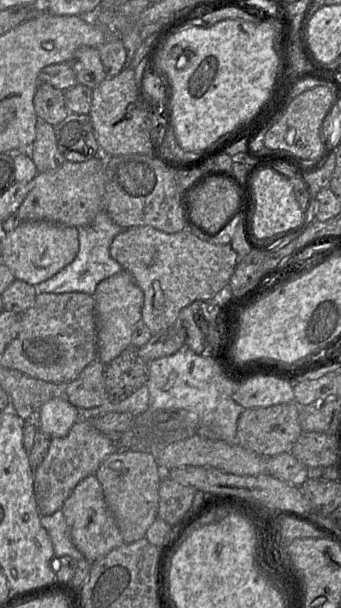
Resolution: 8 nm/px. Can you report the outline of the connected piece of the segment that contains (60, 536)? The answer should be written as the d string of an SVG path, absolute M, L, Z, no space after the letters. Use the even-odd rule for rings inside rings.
M61 509L52 515L41 516L41 525L51 538L56 558L70 556L77 561L85 558L72 542L71 529Z

